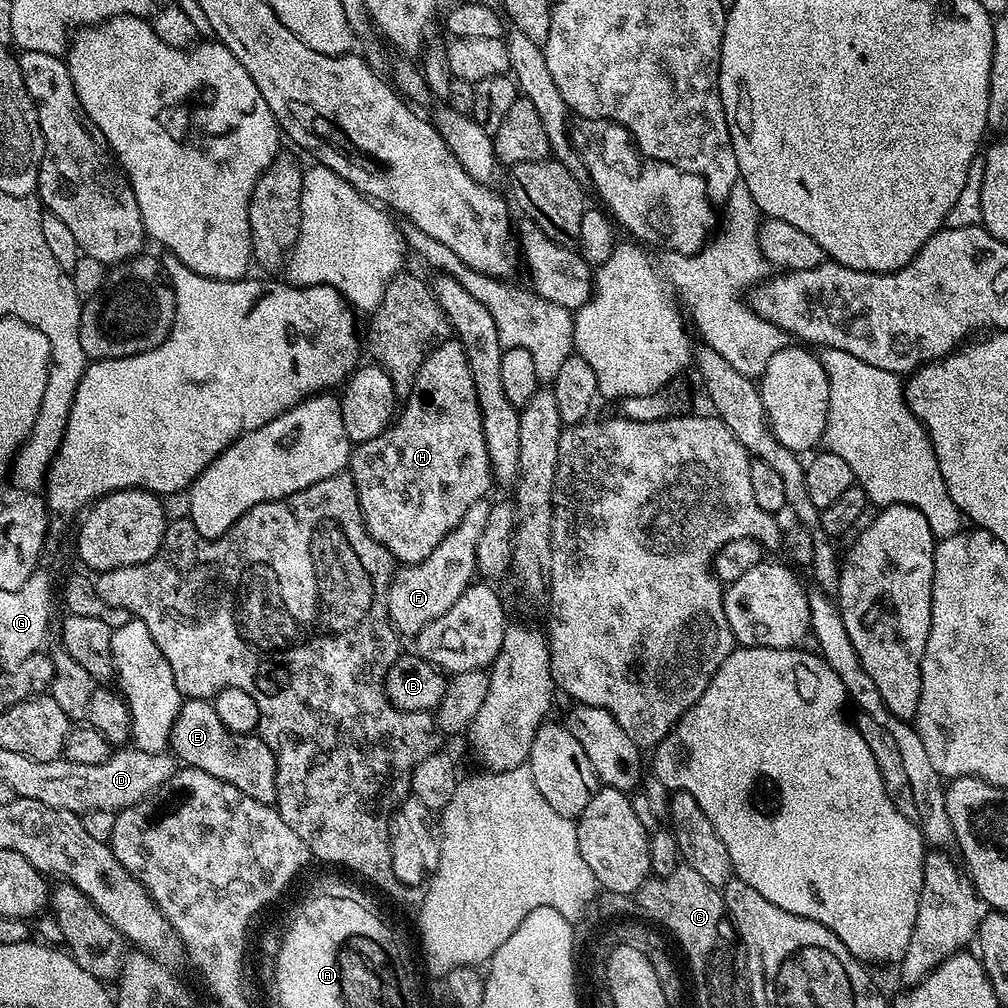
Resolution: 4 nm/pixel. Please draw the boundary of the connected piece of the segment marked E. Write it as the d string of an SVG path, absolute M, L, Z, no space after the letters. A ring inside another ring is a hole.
M185 699L170 734L170 752L181 765L206 770L230 786L238 786L242 794L250 794L263 804L276 803L276 759L266 742L256 734L234 734L222 726L218 710L211 699Z

